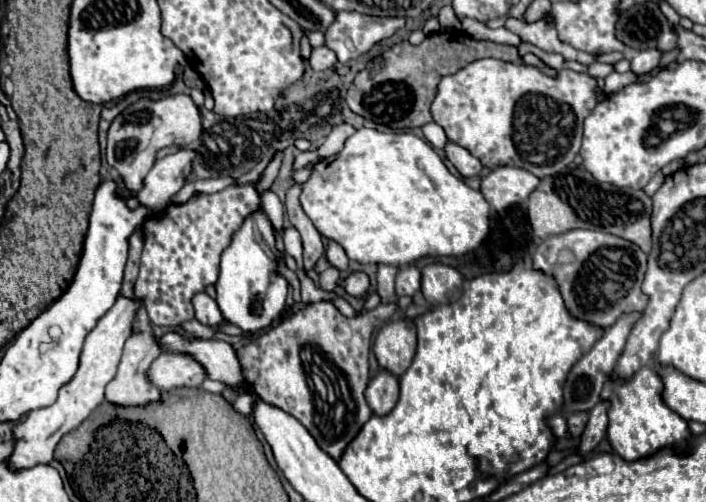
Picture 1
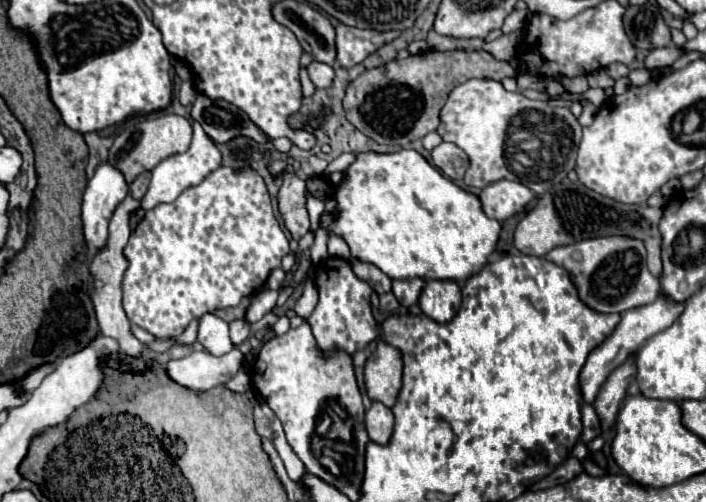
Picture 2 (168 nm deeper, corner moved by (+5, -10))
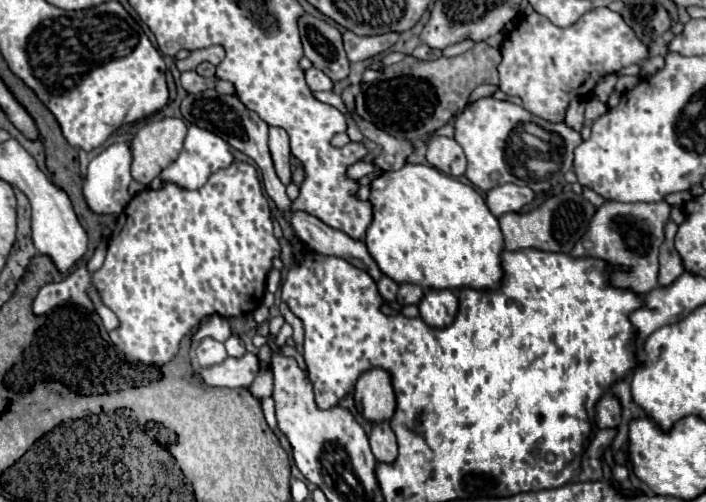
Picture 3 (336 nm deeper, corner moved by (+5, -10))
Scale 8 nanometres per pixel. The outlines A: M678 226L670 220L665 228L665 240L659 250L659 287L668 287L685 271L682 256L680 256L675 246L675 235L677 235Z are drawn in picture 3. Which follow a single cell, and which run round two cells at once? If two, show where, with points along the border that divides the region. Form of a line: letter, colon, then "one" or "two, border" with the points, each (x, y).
A: one

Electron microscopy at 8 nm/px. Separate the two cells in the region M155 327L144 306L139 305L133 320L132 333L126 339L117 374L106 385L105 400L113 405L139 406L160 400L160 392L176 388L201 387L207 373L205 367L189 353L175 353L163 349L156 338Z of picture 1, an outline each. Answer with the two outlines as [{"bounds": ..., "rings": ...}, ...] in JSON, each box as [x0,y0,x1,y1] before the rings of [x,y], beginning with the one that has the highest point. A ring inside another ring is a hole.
[{"bounds":[105,305,163,406],"rings":[[[139,305],[133,320],[132,333],[126,339],[117,374],[108,385],[106,385],[105,400],[113,405],[119,406],[139,406],[144,404],[152,404],[160,400],[160,391],[151,384],[151,380],[147,376],[147,371],[153,361],[161,355],[163,350],[156,338],[155,327],[147,314],[144,306]]]},{"bounds":[147,349,207,392],"rings":[[[163,349],[147,371],[151,384],[160,392],[176,388],[201,387],[207,373],[205,367],[189,353]]]}]

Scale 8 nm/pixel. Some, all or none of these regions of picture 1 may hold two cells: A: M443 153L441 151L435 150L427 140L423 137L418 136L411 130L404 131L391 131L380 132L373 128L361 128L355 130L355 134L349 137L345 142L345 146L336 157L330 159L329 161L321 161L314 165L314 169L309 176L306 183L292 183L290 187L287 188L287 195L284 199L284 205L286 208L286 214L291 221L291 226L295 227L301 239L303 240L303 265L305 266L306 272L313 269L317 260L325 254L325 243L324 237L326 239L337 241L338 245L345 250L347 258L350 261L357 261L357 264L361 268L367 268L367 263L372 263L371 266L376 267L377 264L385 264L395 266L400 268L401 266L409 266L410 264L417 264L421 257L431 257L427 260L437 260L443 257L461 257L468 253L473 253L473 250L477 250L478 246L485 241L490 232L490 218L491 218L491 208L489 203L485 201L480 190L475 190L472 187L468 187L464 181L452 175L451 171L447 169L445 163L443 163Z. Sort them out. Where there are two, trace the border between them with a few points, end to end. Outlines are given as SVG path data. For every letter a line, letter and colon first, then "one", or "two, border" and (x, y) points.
A: two, border (302, 184), (299, 196), (301, 208), (323, 237)

